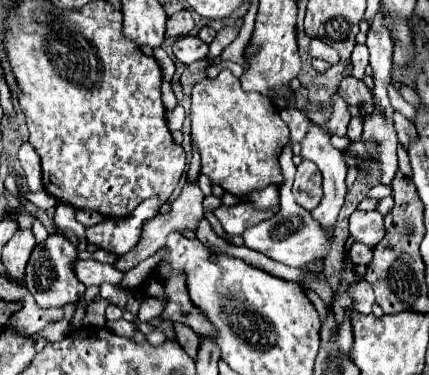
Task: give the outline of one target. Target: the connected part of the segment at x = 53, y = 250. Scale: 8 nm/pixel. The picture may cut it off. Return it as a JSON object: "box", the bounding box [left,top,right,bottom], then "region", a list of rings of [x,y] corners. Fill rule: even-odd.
{"box":[24,234,86,308],"region":[[[50,234],[46,244],[42,242],[34,248],[26,266],[24,282],[40,308],[54,308],[54,306],[62,308],[66,304],[76,304],[84,296],[86,286],[80,284],[80,280],[76,280],[76,274],[72,272],[72,260],[76,258],[78,258],[76,246],[60,234]]]}

